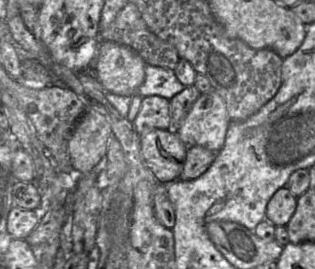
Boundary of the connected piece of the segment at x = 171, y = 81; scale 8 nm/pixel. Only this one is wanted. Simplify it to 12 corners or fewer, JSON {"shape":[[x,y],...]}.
{"shape":[[146,65],[126,119],[134,122],[143,97],[171,100],[186,87],[174,70]]}

